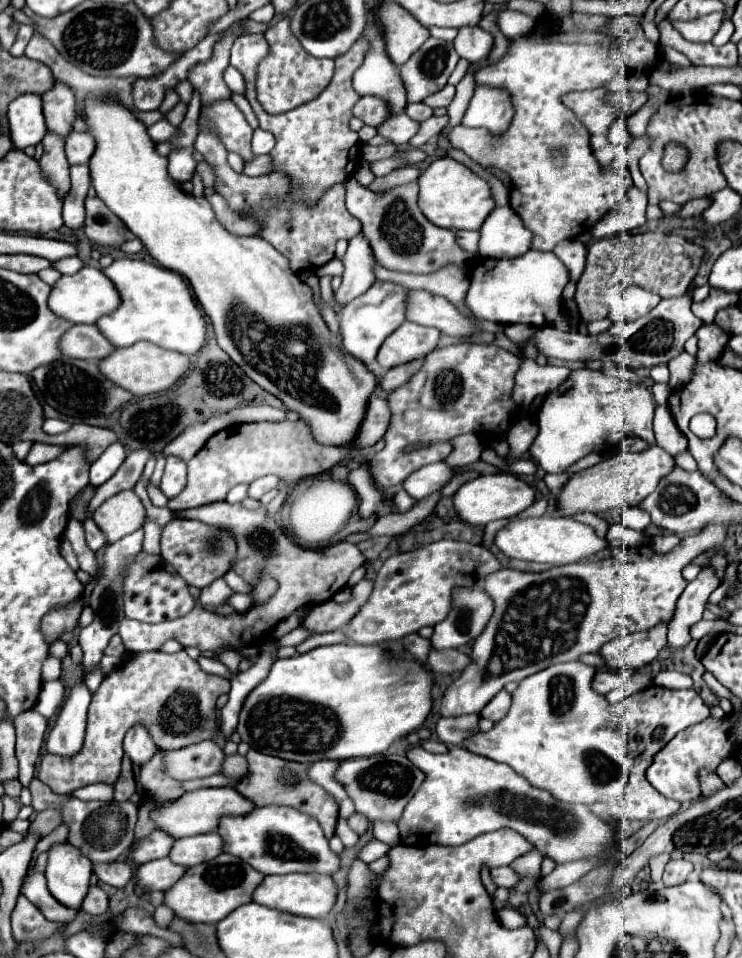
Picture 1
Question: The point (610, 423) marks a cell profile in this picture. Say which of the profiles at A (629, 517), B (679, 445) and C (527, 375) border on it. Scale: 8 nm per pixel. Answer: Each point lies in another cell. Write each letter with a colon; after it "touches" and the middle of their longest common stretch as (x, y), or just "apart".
A: apart
B: touches (653, 426)
C: touches (560, 384)

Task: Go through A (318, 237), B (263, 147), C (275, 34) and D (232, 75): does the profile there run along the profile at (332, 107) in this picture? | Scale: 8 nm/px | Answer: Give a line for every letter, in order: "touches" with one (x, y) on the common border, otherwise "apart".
A: touches (302, 201)
B: touches (272, 136)
C: touches (293, 108)
D: touches (241, 75)

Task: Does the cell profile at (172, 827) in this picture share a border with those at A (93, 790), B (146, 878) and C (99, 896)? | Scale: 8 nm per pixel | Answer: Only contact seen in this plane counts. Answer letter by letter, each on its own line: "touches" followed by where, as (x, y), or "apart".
A: apart
B: apart
C: apart

